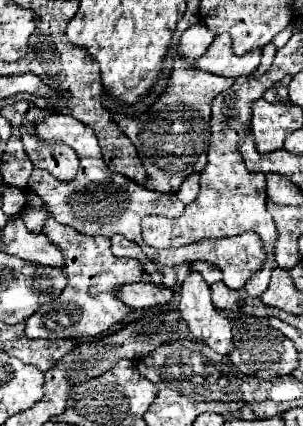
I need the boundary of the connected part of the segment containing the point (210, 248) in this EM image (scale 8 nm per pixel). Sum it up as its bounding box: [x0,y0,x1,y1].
[143,232,265,288]

